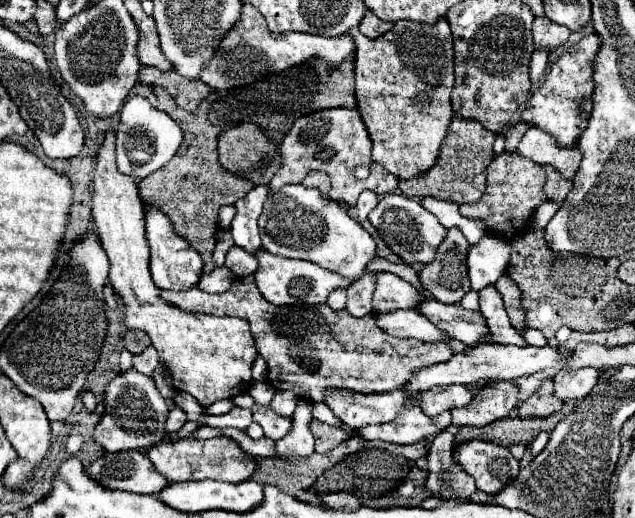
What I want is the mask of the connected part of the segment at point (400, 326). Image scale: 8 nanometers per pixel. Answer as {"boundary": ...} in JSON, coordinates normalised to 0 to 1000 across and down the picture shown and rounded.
{"boundary":[[[619,598],[606,606],[594,606],[594,629],[628,653],[657,653],[666,660],[704,656],[713,664],[713,683],[732,680],[732,664],[698,645],[688,629],[682,629],[682,622],[676,622],[657,598]]]}

